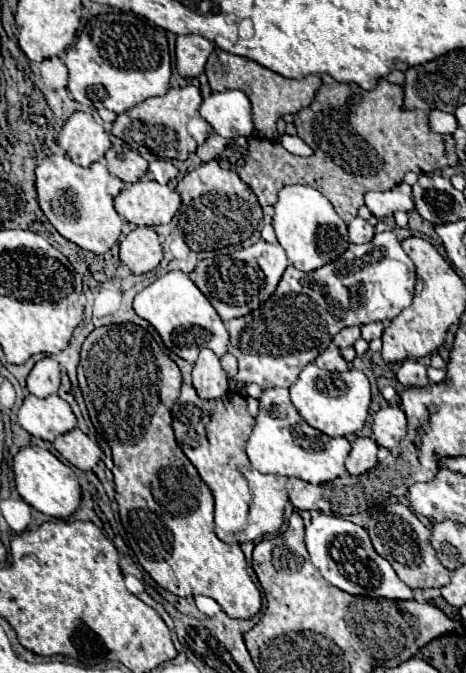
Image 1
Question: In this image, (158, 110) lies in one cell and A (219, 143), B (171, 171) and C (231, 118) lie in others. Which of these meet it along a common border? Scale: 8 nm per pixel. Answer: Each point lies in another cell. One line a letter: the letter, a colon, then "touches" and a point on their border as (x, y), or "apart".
A: touches (204, 142)
B: touches (165, 158)
C: touches (203, 117)

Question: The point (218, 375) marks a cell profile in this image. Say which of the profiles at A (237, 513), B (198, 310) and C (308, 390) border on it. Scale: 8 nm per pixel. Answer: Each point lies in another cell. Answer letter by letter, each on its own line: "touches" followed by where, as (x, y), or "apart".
A: touches (206, 398)
B: touches (210, 349)
C: apart

